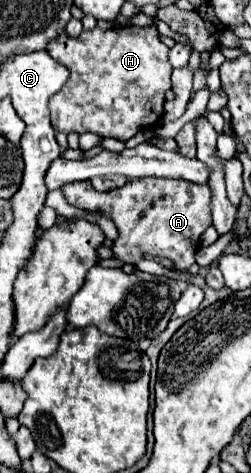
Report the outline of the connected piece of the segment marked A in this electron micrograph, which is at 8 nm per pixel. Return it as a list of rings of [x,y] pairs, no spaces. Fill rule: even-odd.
[[[154,176],[132,178],[128,184],[108,190],[108,192],[98,192],[98,190],[94,190],[94,186],[88,180],[82,180],[82,182],[68,182],[60,190],[64,190],[64,198],[68,200],[68,204],[72,204],[76,208],[92,210],[92,212],[104,212],[108,218],[114,220],[114,224],[118,228],[118,238],[112,244],[114,258],[118,258],[122,262],[130,262],[130,264],[142,260],[144,254],[150,254],[150,256],[160,256],[160,258],[172,260],[176,270],[188,270],[196,262],[196,252],[200,248],[200,236],[212,224],[212,220],[210,220],[210,198],[212,198],[210,188],[192,184],[188,180],[154,178]]]

